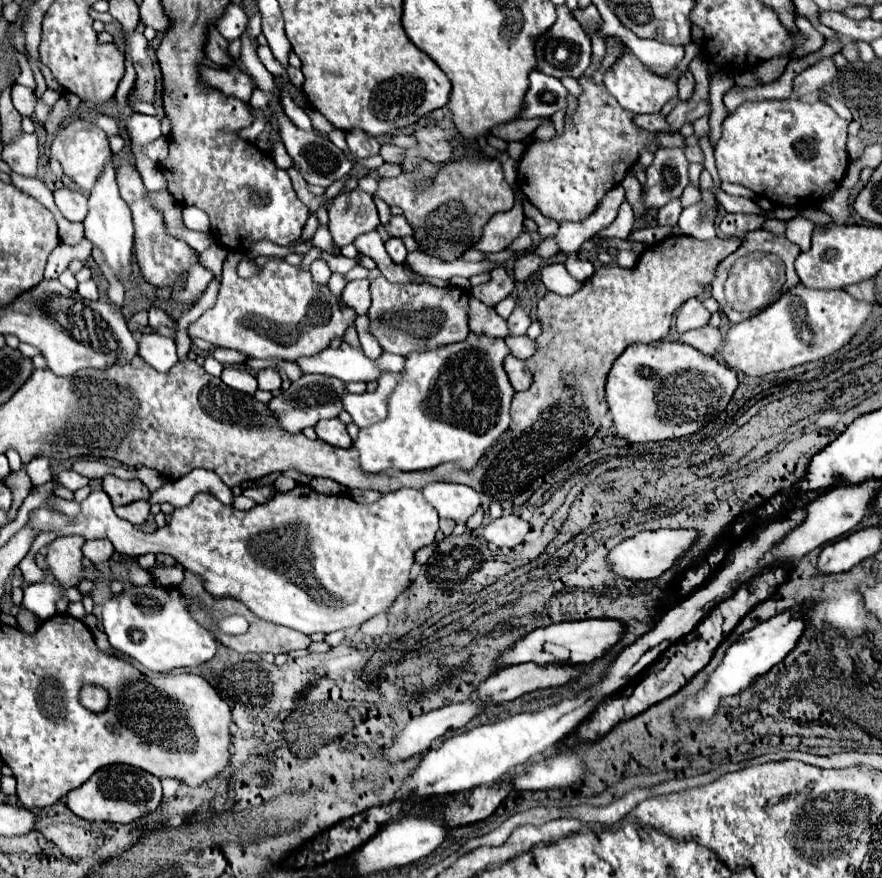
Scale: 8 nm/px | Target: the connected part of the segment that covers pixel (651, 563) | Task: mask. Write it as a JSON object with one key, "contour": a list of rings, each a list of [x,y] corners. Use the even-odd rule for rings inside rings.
{"contour":[[[655,530],[655,532],[641,532],[635,538],[629,538],[615,546],[611,550],[611,564],[613,572],[627,580],[649,580],[659,578],[663,572],[667,572],[679,558],[685,556],[685,552],[697,542],[699,534],[697,530]]]}

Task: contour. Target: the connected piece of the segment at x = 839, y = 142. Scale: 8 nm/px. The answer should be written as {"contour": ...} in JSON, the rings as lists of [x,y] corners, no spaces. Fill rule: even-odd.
{"contour":[[[789,98],[789,100],[743,102],[733,114],[729,114],[729,116],[725,118],[725,122],[723,122],[723,136],[721,136],[721,140],[717,142],[717,146],[715,146],[715,164],[717,164],[717,170],[719,170],[721,182],[735,182],[735,184],[741,184],[741,186],[753,190],[757,196],[767,198],[767,200],[773,202],[775,206],[813,208],[813,206],[817,206],[817,204],[821,202],[823,194],[827,196],[829,192],[833,192],[833,190],[837,190],[837,188],[841,186],[841,180],[843,180],[843,176],[845,176],[845,172],[847,172],[847,166],[849,166],[849,156],[847,156],[847,150],[845,150],[847,126],[849,126],[849,124],[847,124],[843,118],[839,118],[837,112],[835,112],[829,104],[825,104],[825,102],[821,102],[821,100],[817,100],[817,102],[813,102],[813,104],[801,102],[801,100],[791,100],[791,98]]]}

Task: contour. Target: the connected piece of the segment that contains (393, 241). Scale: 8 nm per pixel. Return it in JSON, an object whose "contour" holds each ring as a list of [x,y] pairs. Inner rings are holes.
{"contour":[[[389,238],[385,242],[385,248],[389,252],[389,256],[397,262],[397,264],[403,264],[405,262],[405,256],[407,256],[407,250],[405,250],[405,244],[401,238]]]}

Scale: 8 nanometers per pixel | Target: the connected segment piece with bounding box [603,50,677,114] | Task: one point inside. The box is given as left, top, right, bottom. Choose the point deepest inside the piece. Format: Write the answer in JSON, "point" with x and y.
{"point":[628,80]}

